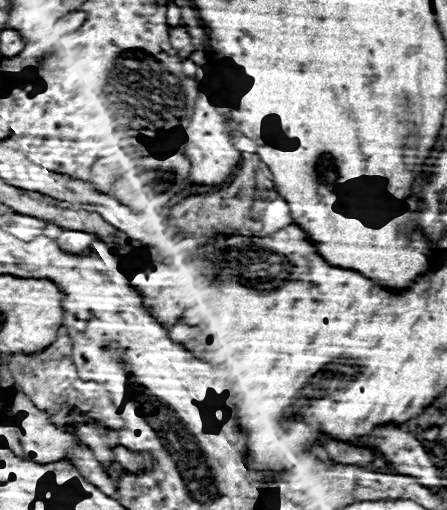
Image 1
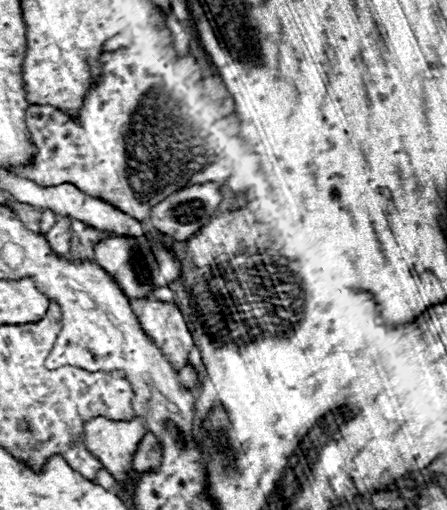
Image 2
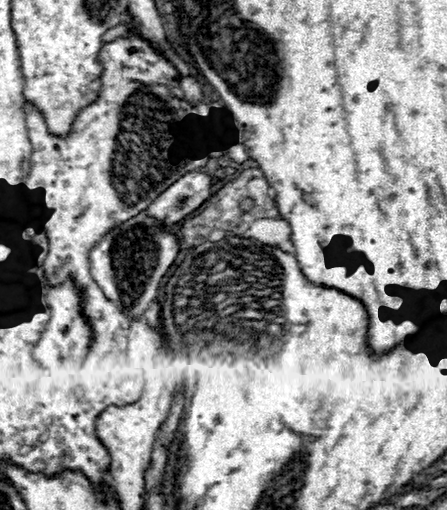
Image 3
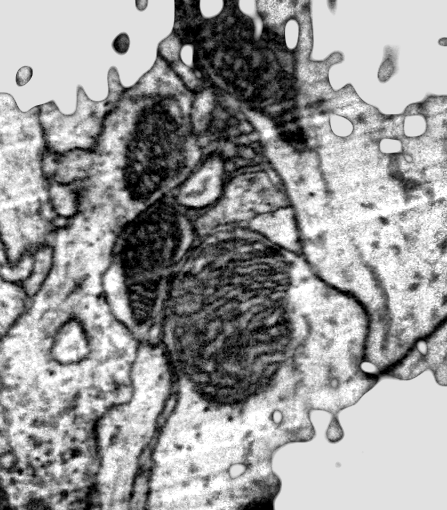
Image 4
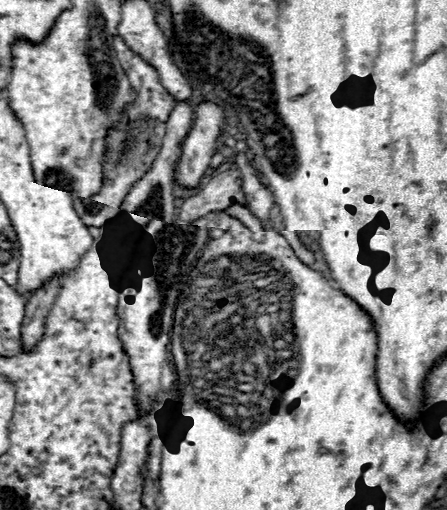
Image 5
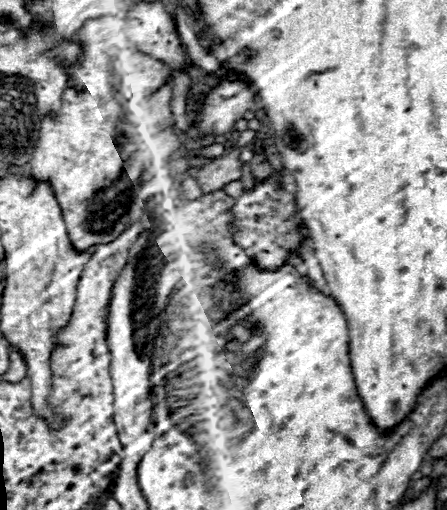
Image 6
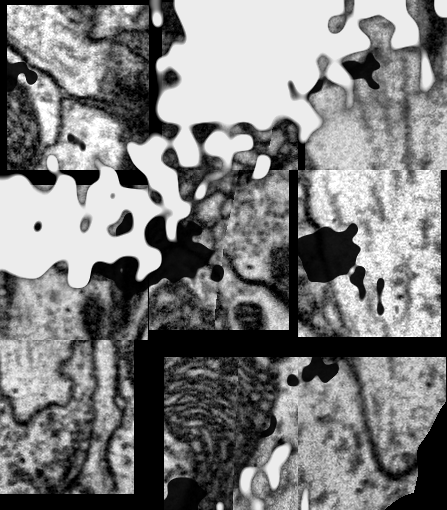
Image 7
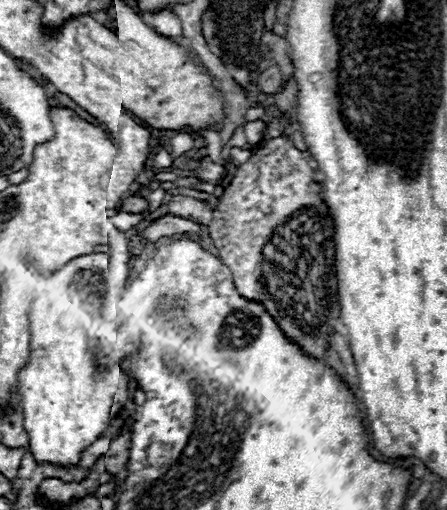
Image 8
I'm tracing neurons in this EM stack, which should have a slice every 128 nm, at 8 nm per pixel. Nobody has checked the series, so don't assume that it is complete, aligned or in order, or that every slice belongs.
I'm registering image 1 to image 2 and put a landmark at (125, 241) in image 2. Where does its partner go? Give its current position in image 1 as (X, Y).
(114, 227)

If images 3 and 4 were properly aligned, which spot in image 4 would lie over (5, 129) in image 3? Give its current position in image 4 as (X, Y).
(15, 128)

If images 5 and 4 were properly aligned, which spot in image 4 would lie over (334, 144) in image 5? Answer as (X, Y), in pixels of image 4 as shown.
(352, 148)

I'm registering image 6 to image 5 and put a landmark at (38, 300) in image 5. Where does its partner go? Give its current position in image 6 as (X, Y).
(28, 318)

